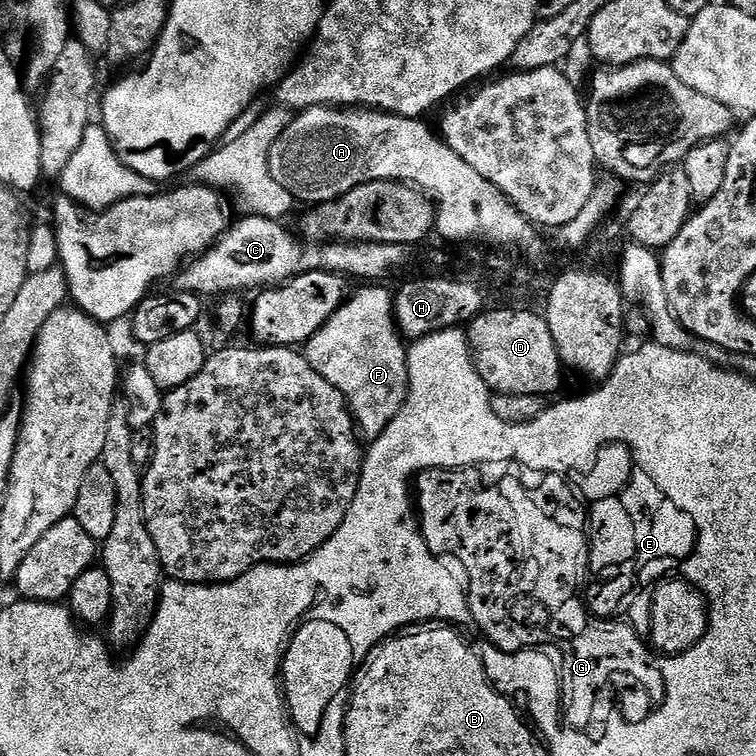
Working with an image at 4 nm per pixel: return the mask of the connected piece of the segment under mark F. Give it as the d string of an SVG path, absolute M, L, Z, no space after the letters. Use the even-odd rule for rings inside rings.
M364 286L361 292L353 291L343 306L328 319L326 326L315 332L302 348L310 366L314 366L314 370L318 370L330 386L343 394L348 409L352 411L352 419L356 421L357 433L368 442L384 433L408 397L408 348L400 329L396 327L393 293L380 287L384 286Z

